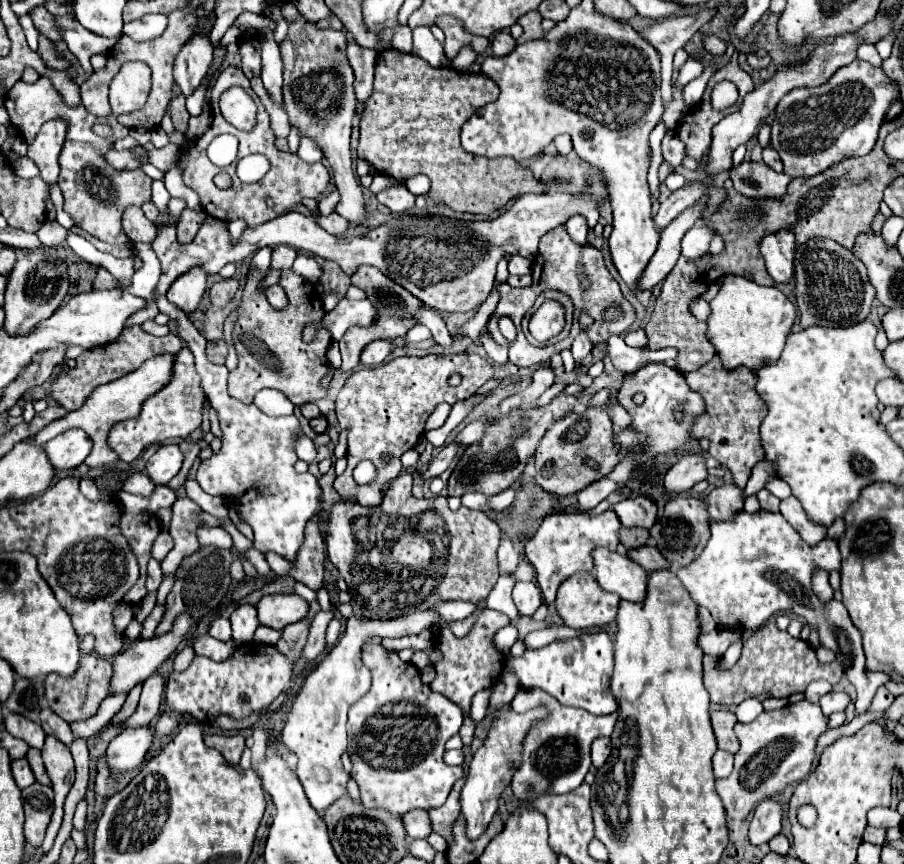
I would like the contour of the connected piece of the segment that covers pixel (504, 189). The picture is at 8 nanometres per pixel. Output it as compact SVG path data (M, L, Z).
M396 48L382 50L376 62L374 92L368 100L368 108L360 120L360 146L358 158L370 162L380 174L392 176L398 180L408 180L414 174L426 174L432 182L430 200L436 204L446 204L454 212L470 212L490 216L496 210L504 208L510 200L520 198L522 194L544 194L546 186L542 180L536 180L532 170L516 164L516 160L488 160L468 154L460 144L462 124L484 104L494 102L498 96L498 86L484 74L466 74L450 68L434 68L426 60L420 60L414 54L398 52Z

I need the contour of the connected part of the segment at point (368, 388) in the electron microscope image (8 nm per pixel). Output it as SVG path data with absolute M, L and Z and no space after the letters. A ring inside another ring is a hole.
M460 352L460 354L428 354L422 358L414 358L414 356L406 356L406 358L394 358L384 366L378 368L368 368L368 370L360 370L356 374L352 374L346 382L346 386L342 388L340 396L338 396L338 422L342 428L348 428L348 468L342 476L336 476L334 480L334 488L336 492L344 498L344 500L356 500L362 506L378 506L382 502L382 486L394 478L400 476L402 472L402 464L400 464L400 456L414 448L424 432L424 422L428 420L428 416L434 412L434 408L440 402L448 402L448 404L456 404L460 400L466 400L470 396L476 394L476 390L486 384L490 378L494 378L494 368L488 360L480 358L478 354L470 354L470 352ZM452 374L460 374L462 382L458 386L450 386L448 378ZM388 452L392 456L390 464L382 464L380 456ZM362 460L370 460L376 466L376 478L372 484L354 484L352 478L352 470L356 468L358 462Z

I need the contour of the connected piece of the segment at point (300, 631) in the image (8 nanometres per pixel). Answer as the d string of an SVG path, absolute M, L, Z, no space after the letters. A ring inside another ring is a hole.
M300 620L296 624L290 624L288 628L282 630L282 638L278 640L278 650L282 654L286 654L288 658L296 658L300 656L306 640L308 640L308 630L310 630L310 622L308 620Z

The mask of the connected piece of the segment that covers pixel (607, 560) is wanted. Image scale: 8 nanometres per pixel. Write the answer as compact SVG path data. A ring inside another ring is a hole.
M596 548L594 556L594 578L606 592L618 594L628 602L642 602L646 598L648 572L630 560L626 554L610 552L608 548Z

